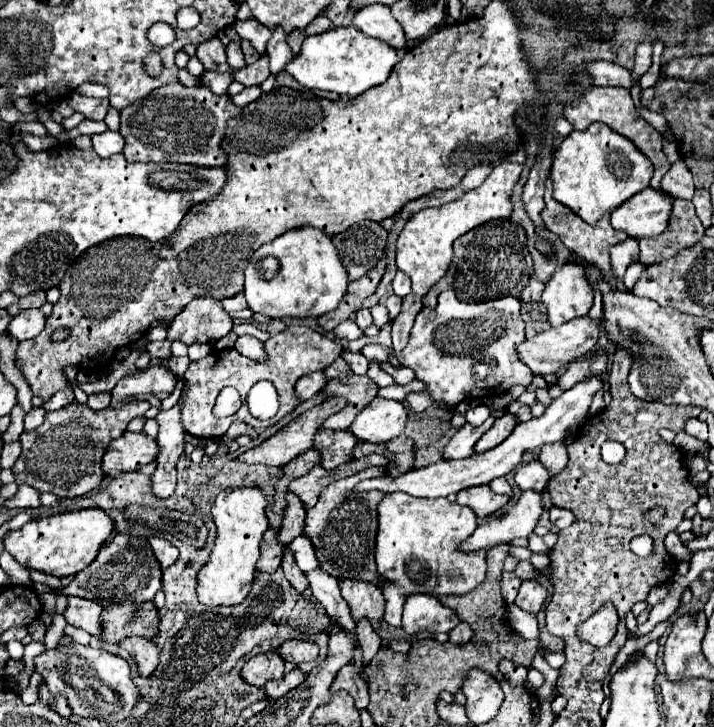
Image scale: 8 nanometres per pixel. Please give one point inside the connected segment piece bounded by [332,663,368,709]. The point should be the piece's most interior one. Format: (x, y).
(347, 679)

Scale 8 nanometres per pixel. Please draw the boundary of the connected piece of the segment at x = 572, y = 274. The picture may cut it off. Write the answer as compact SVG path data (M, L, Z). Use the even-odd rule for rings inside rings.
M578 261L558 263L546 283L542 301L552 327L586 315L592 307L592 287L588 285L584 265Z

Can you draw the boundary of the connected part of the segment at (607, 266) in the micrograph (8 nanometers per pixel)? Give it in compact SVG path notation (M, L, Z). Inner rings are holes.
M550 179L546 181L544 201L546 201L546 207L544 207L544 211L542 211L542 221L544 221L544 225L546 225L552 233L556 233L556 235L562 239L562 243L564 243L574 255L578 255L582 261L586 261L586 263L598 267L600 273L610 275L610 273L612 273L612 263L610 263L610 257L608 257L608 249L610 249L612 245L624 241L628 235L616 231L616 229L610 225L610 217L608 217L608 215L602 217L602 219L598 221L598 225L588 225L588 223L584 223L580 217L576 217L576 213L572 213L572 209L568 209L566 205L556 203L554 197L552 197L552 181L550 181Z

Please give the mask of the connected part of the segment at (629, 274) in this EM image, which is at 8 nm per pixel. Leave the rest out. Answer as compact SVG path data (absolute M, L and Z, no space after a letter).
M634 262L628 267L622 279L628 291L632 291L632 287L635 285L642 273L646 270L646 268L646 265L643 265L639 262Z

